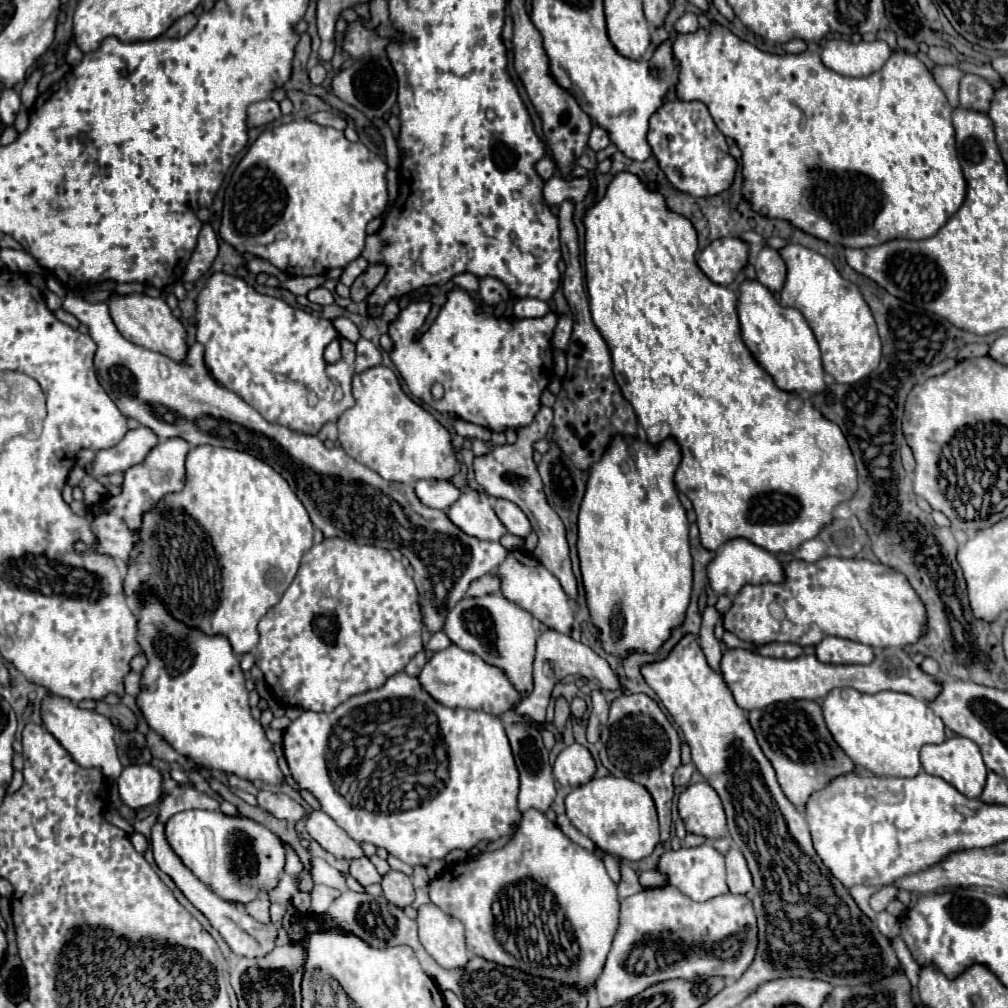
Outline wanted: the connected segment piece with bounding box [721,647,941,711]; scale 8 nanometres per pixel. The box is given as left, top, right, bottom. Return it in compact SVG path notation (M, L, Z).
M899 647L883 649L869 665L831 665L821 663L815 655L801 655L797 659L771 659L747 649L725 649L721 657L721 673L731 689L735 703L745 709L767 707L777 701L793 699L823 699L835 687L853 687L861 693L879 693L879 691L899 691L909 693L927 703L935 701L941 693L941 683L937 677L927 675L909 653Z

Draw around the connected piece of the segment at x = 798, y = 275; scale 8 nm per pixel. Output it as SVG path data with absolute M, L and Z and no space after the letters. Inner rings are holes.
M787 243L779 249L779 255L787 265L781 305L795 307L803 313L819 343L825 373L829 373L837 383L855 383L875 371L881 361L881 339L877 335L871 309L863 301L857 285L845 281L827 257L803 245Z

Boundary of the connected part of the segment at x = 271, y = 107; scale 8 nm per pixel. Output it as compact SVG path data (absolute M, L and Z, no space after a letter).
M273 99L257 101L247 107L247 125L249 127L261 127L261 125L273 123L279 117L281 117L281 109L279 109L279 103Z

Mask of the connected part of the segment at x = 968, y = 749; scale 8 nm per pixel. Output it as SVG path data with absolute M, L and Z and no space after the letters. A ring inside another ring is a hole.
M951 737L939 745L923 745L921 749L921 765L925 769L925 773L929 775L937 775L941 779L945 779L947 783L951 783L959 793L963 793L969 799L977 799L985 787L985 779L987 779L987 767L981 759L981 751L979 747L965 737Z

